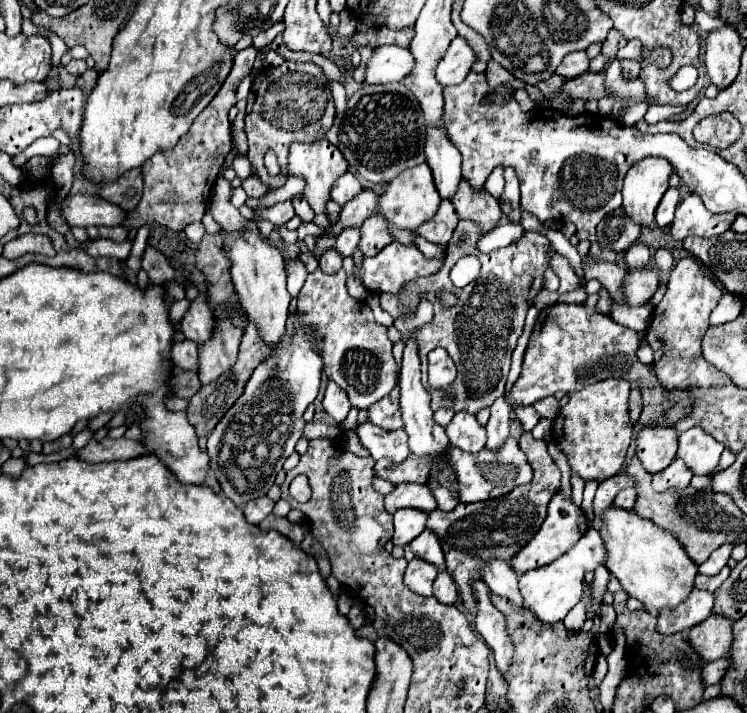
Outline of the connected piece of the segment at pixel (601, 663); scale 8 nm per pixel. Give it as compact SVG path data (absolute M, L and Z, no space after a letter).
M598 655L595 669L592 675L593 680L597 687L599 687L601 681L603 681L603 679L605 678L607 671L608 671L608 664L606 657L603 655Z

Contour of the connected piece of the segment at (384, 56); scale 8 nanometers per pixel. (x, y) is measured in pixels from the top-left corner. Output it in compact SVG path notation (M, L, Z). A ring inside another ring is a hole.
M383 45L373 49L373 57L367 63L367 83L395 83L405 79L415 67L415 59L407 47Z

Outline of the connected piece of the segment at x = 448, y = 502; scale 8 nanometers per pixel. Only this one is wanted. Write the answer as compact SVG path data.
M437 487L437 489L433 489L433 497L435 497L437 507L439 507L441 511L451 511L451 509L455 509L457 503L459 503L459 499L457 499L447 487Z

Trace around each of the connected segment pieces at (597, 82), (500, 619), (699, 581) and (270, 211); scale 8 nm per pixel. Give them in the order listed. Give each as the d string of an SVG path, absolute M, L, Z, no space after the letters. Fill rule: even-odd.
M583 73L575 79L565 79L563 87L559 89L559 93L575 99L601 99L607 97L607 91L603 87L603 73Z
M485 581L475 583L475 593L479 597L479 613L475 617L475 627L479 635L485 639L485 643L491 647L499 673L505 675L515 655L515 647L507 633L505 615L493 605L491 591Z
M723 567L723 569L721 569L717 575L713 575L713 577L709 577L709 575L697 575L695 587L713 593L713 591L717 591L717 589L721 587L721 583L729 577L729 573L731 573L731 569L729 569L729 567Z
M290 200L279 202L267 209L254 211L256 217L271 221L276 225L285 225L293 216L295 211Z

